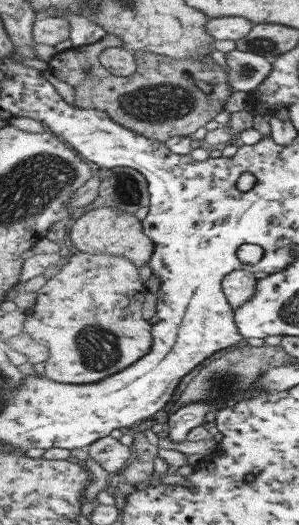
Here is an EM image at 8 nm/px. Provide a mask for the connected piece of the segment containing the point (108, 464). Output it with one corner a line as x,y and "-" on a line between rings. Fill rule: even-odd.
110,435
93,442
88,450
89,457
94,459
108,474
124,470
124,466
132,458
132,450

